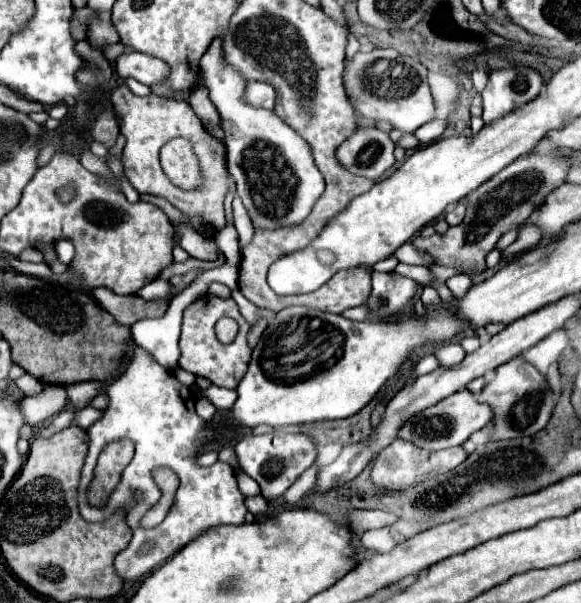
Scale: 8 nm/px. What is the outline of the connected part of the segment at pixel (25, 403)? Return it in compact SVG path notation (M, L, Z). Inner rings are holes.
M50 386L42 394L28 396L22 402L18 402L18 410L22 412L26 424L40 426L50 418L54 418L58 412L62 412L66 404L68 404L66 388Z

